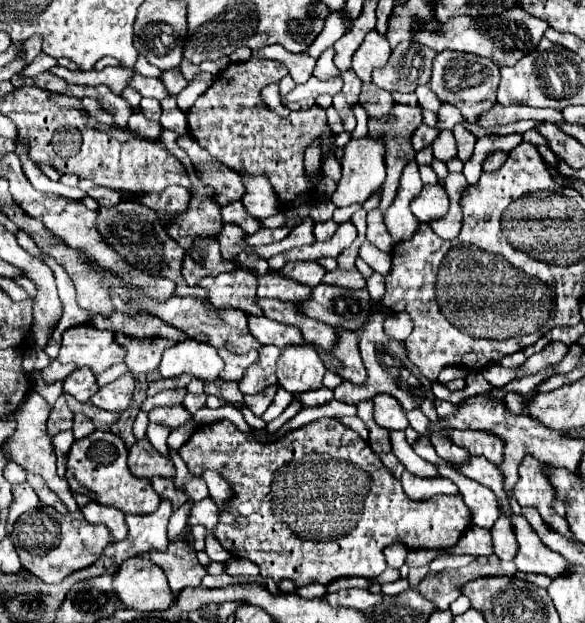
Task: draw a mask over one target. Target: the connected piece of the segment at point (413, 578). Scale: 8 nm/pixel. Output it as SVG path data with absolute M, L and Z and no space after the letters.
M422 565L422 567L414 567L414 569L410 569L410 573L408 573L408 583L410 583L410 587L416 587L426 575L428 575L428 565Z

